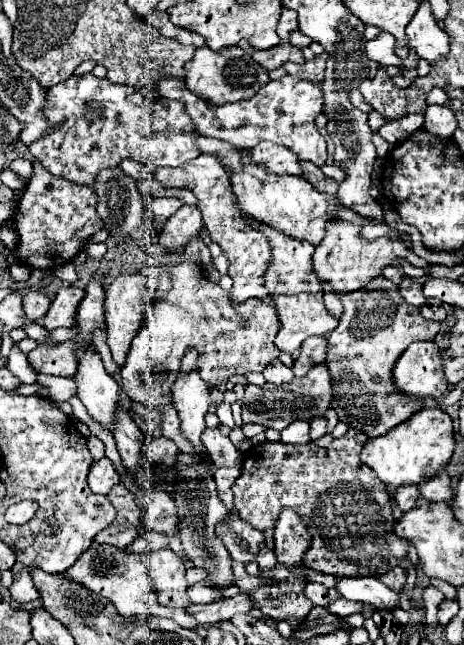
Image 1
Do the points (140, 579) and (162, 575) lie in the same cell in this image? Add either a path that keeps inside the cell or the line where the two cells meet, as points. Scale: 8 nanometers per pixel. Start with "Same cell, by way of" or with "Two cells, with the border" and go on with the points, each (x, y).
Two cells, with the border (149, 556), (149, 573), (152, 577), (152, 580), (154, 581), (155, 589), (158, 590), (158, 600), (160, 601), (160, 604), (169, 607), (187, 607)

